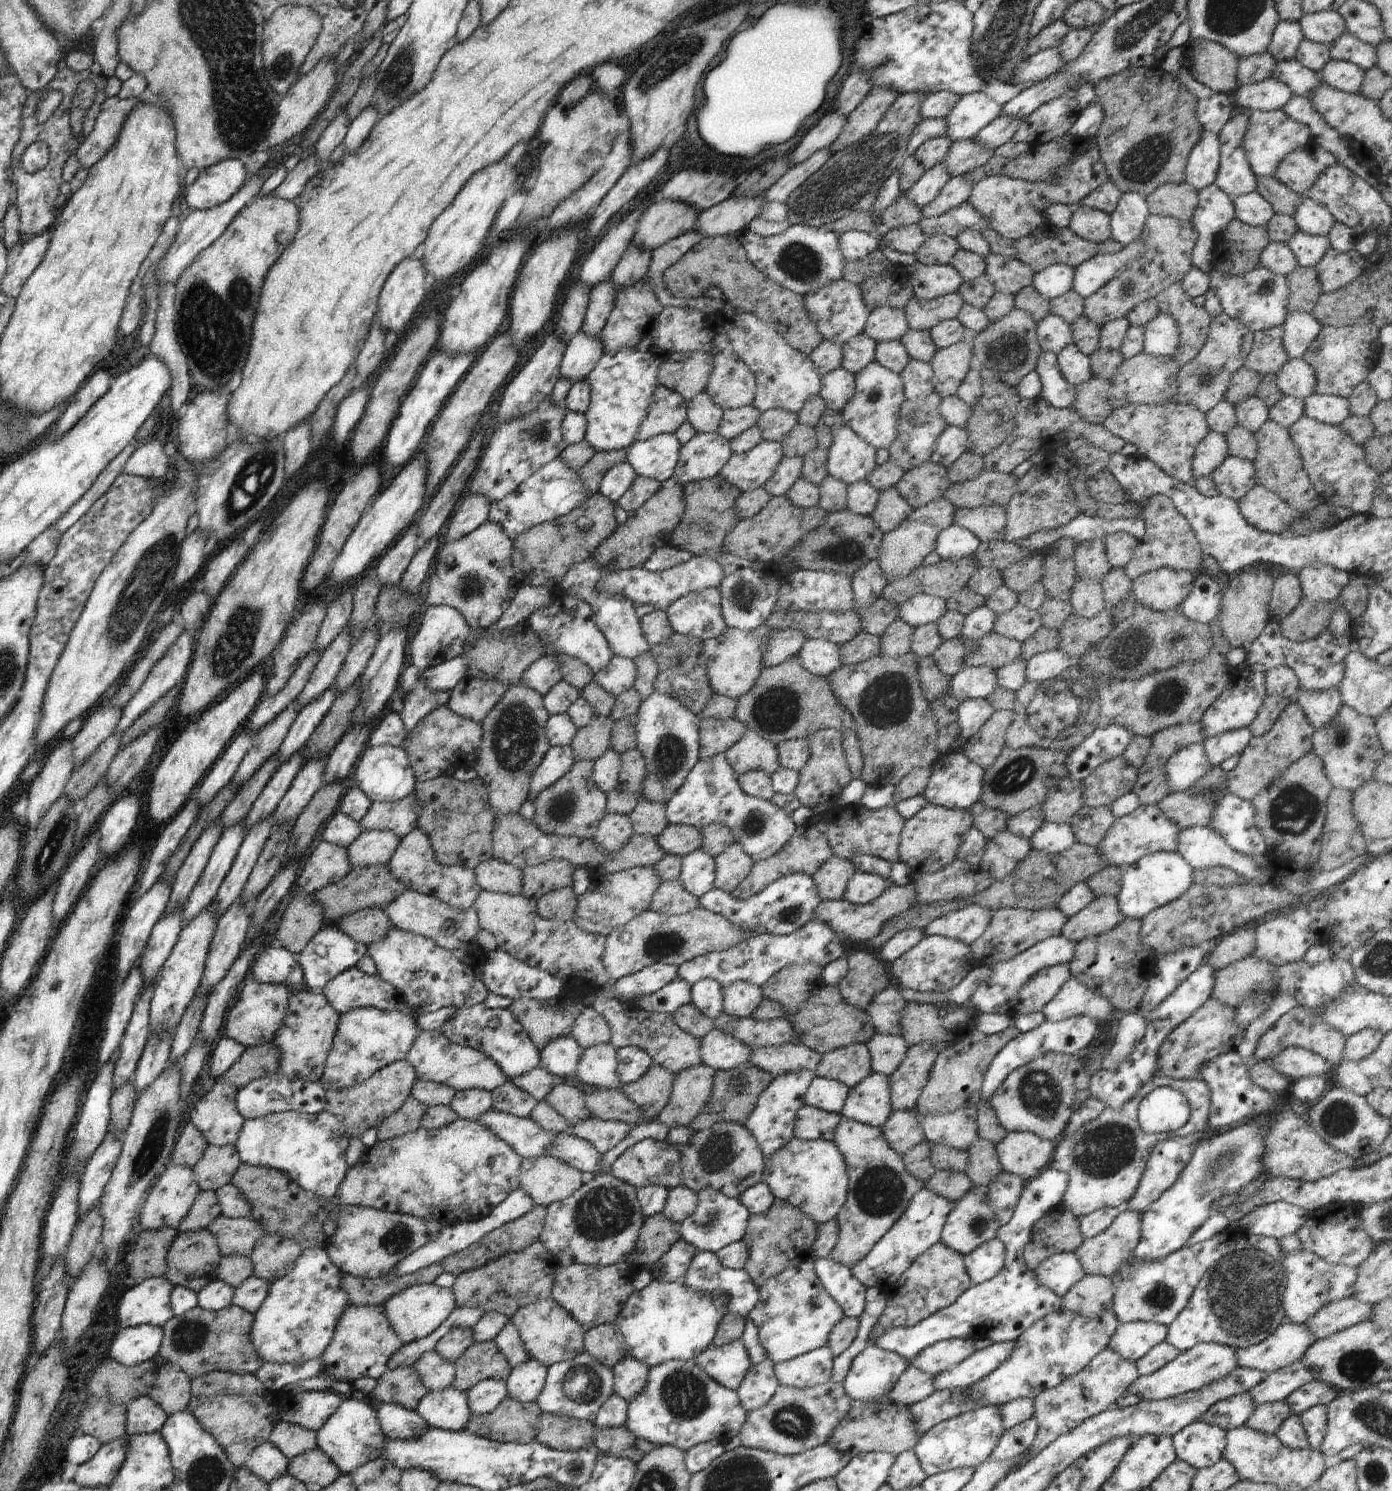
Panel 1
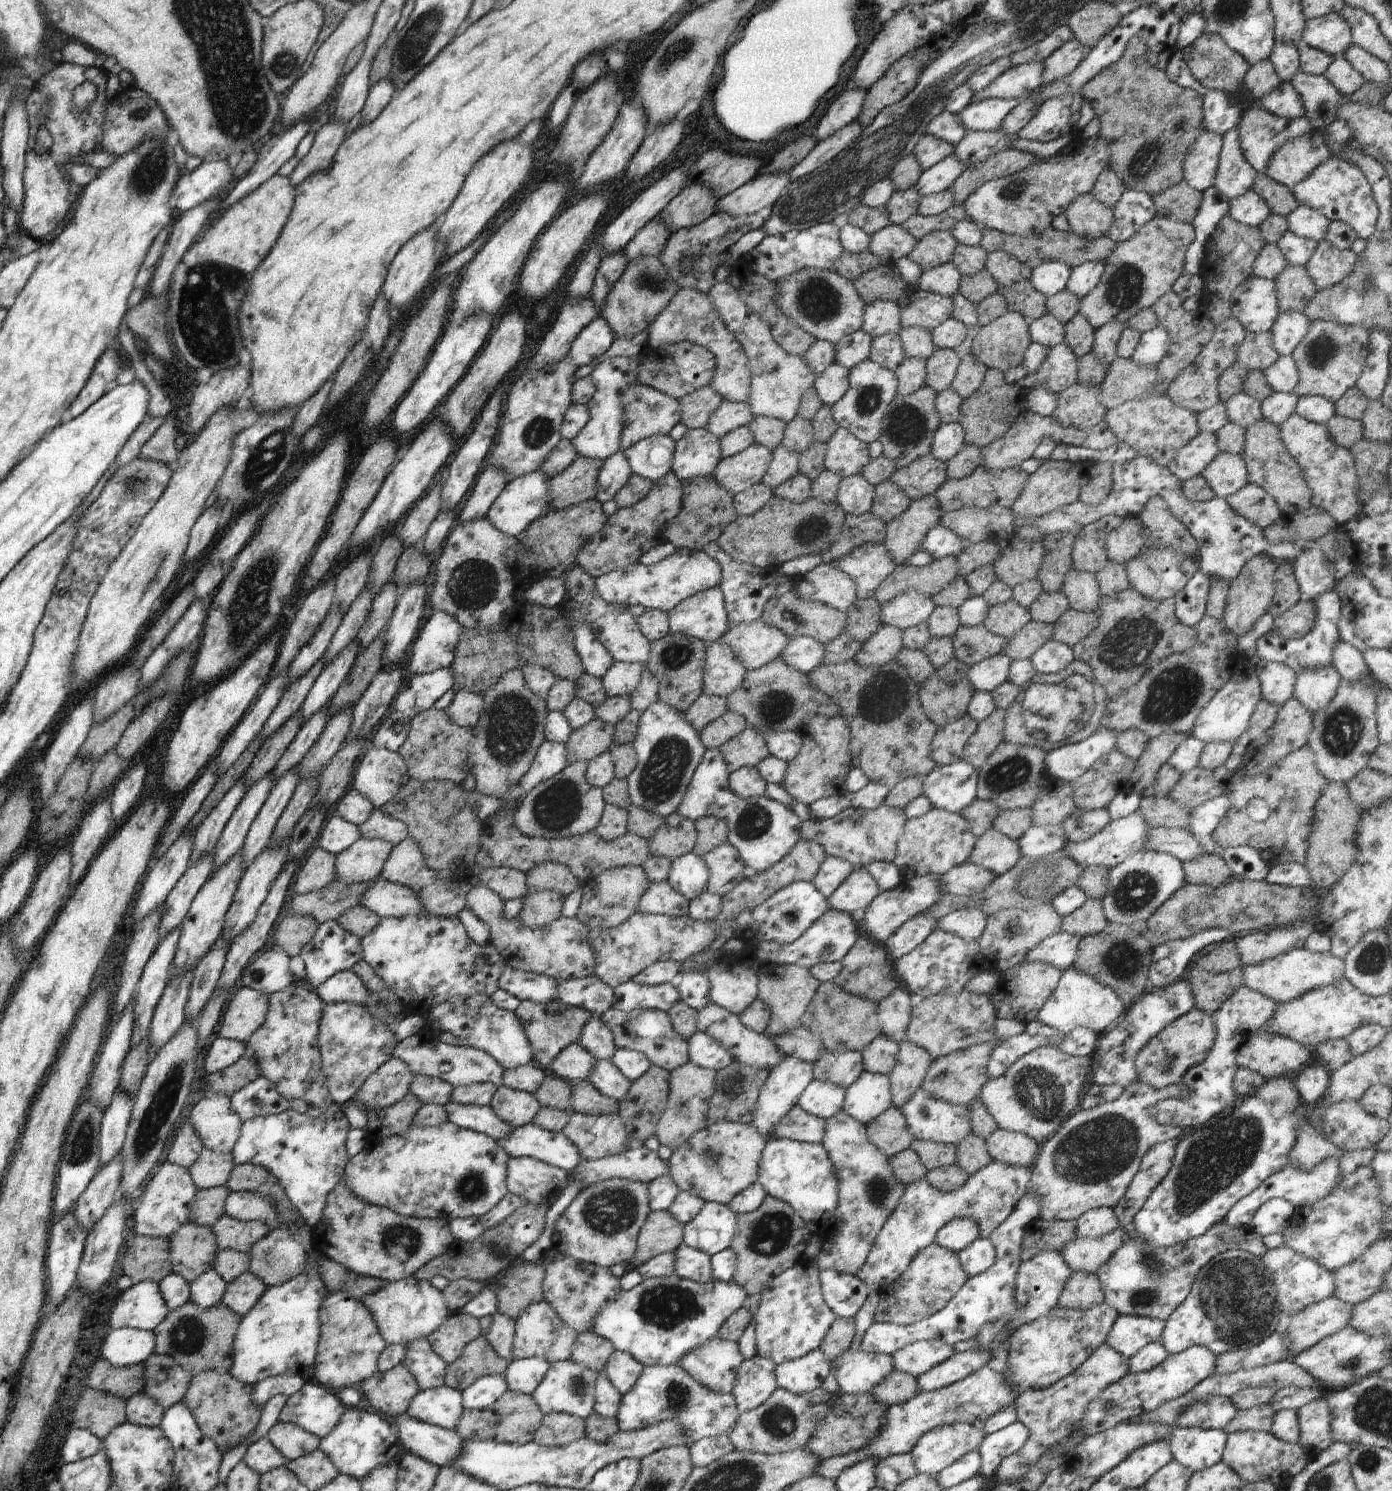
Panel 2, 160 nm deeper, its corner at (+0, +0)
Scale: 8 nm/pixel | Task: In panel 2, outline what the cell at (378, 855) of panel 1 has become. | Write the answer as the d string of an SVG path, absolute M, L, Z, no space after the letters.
M360 837L352 846L335 856L335 880L350 886L376 879L393 846L380 839Z

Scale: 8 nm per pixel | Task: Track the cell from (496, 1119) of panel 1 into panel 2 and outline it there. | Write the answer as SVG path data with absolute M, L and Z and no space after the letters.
M451 1100L443 1107L445 1108L448 1121L460 1128L485 1134L495 1141L513 1133L514 1127L498 1118L498 1115L492 1110L490 1105L485 1107L463 1105Z

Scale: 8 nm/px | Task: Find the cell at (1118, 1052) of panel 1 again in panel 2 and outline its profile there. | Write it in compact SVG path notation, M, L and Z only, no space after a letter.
M1074 966L1063 971L1056 990L1038 1012L1037 1020L1064 1034L1078 1027L1093 1030L1098 1036L1118 1022L1126 1011L1125 1004L1110 987L1100 984L1094 977L1076 970Z

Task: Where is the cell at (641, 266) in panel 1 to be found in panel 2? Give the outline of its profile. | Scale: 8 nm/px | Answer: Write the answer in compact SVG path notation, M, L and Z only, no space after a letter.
M656 215L636 236L623 248L623 253L630 261L636 261L638 257L658 257L664 250L671 230L663 223L660 215Z

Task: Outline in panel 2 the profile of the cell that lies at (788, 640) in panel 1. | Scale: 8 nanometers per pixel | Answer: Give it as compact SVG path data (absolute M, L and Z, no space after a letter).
M760 618L749 623L729 621L727 631L714 642L728 645L742 666L751 671L780 657L788 641L789 636Z

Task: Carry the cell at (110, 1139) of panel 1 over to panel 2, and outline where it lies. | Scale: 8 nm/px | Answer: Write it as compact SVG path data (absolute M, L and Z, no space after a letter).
M120 1086L114 1091L110 1104L105 1108L99 1136L99 1166L110 1162L120 1153L125 1141L134 1100Z

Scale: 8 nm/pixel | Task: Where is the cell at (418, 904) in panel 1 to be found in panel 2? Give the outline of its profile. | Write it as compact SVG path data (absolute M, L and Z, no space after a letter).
M382 878L376 879L362 893L360 904L379 917L430 916L411 888Z

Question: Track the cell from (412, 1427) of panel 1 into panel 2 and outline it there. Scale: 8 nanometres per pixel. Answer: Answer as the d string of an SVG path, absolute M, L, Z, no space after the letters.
M408 1414L397 1416L396 1436L410 1453L440 1468L458 1457L463 1447L463 1438L455 1430L414 1420Z

